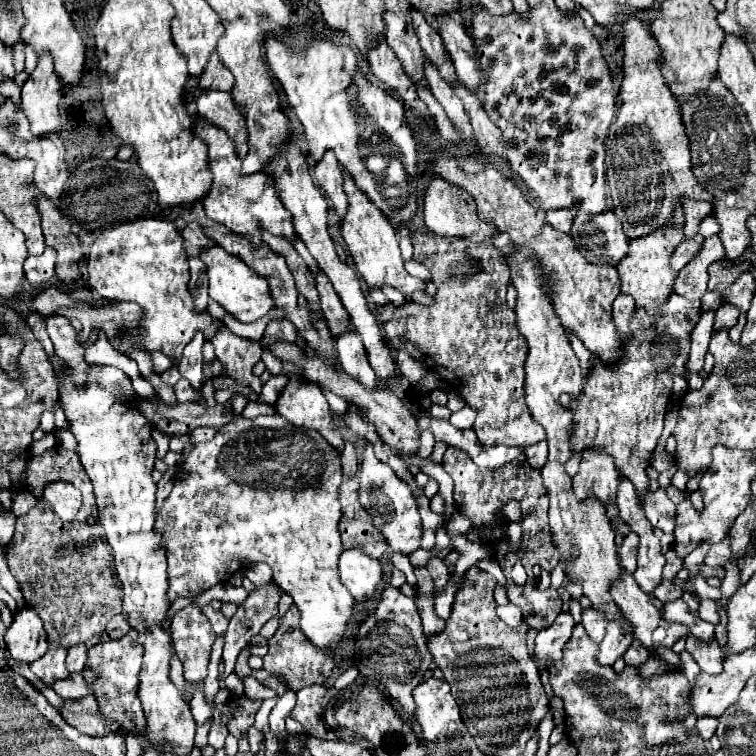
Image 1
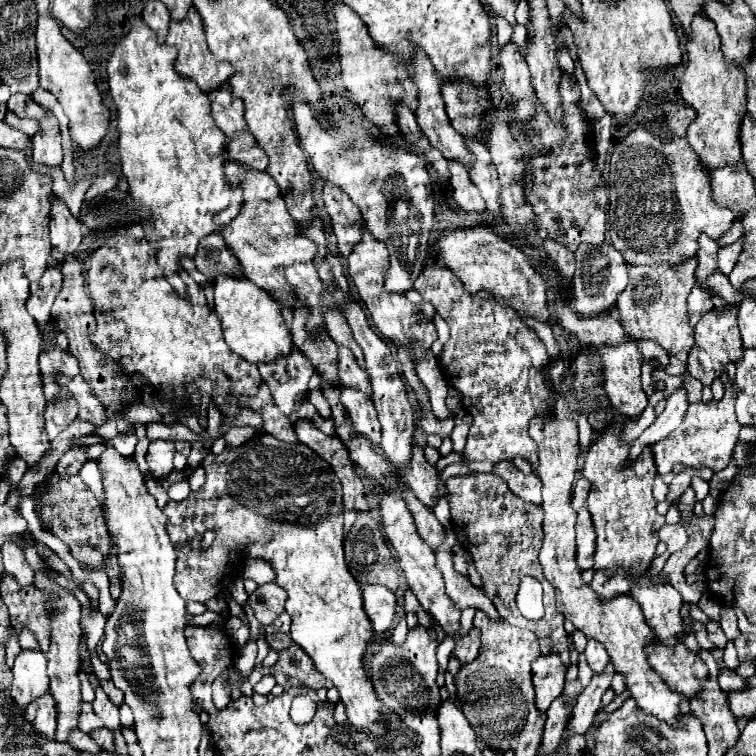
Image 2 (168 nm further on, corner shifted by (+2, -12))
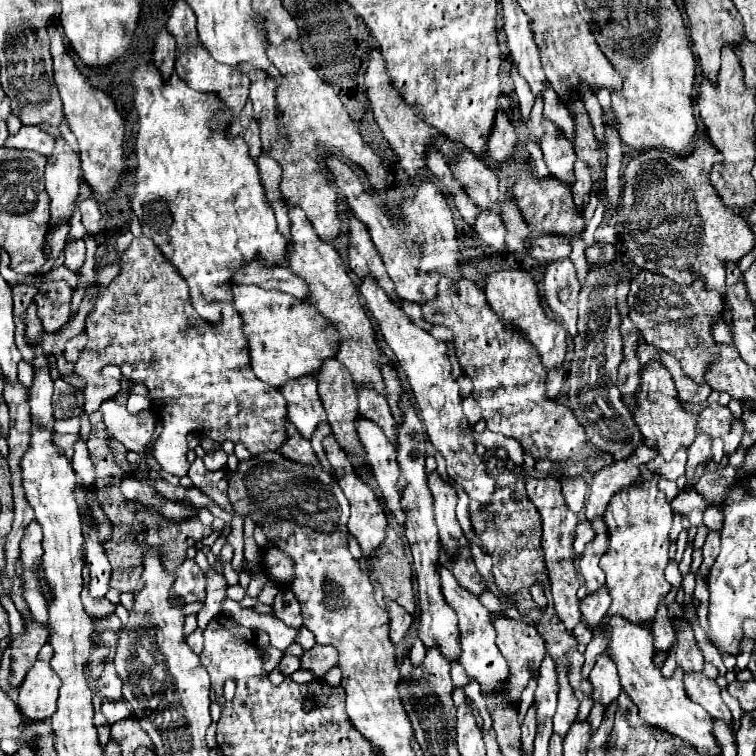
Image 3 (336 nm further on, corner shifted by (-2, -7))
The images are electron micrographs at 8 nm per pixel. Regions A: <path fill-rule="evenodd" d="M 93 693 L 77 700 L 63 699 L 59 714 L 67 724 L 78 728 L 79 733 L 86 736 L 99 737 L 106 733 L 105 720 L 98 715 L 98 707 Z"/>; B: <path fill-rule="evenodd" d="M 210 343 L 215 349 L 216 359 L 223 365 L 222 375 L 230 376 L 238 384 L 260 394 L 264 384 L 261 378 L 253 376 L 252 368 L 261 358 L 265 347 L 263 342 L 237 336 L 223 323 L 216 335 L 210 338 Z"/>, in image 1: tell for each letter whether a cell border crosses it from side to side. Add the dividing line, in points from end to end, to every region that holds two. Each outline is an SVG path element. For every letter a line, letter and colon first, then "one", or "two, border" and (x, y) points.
A: one
B: one

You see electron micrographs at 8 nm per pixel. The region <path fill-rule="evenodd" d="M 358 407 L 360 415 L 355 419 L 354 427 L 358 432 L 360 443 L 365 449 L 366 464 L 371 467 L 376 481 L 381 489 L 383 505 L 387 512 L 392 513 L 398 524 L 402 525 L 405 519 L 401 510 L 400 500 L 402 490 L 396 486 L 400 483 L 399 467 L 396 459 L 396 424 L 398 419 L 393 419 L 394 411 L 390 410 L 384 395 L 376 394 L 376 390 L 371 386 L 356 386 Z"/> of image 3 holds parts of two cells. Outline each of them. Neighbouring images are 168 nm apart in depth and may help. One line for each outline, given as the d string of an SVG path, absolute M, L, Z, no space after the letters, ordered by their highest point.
M356 386L358 407L363 418L371 419L383 428L384 435L396 444L396 424L398 419L393 419L394 411L390 410L384 395L376 394L371 386Z
M361 413L355 419L354 427L365 449L366 464L373 470L381 489L383 505L387 508L387 512L395 516L398 524L402 525L405 515L400 506L402 490L396 486L401 478L395 446L384 435L383 428L371 419L363 418Z

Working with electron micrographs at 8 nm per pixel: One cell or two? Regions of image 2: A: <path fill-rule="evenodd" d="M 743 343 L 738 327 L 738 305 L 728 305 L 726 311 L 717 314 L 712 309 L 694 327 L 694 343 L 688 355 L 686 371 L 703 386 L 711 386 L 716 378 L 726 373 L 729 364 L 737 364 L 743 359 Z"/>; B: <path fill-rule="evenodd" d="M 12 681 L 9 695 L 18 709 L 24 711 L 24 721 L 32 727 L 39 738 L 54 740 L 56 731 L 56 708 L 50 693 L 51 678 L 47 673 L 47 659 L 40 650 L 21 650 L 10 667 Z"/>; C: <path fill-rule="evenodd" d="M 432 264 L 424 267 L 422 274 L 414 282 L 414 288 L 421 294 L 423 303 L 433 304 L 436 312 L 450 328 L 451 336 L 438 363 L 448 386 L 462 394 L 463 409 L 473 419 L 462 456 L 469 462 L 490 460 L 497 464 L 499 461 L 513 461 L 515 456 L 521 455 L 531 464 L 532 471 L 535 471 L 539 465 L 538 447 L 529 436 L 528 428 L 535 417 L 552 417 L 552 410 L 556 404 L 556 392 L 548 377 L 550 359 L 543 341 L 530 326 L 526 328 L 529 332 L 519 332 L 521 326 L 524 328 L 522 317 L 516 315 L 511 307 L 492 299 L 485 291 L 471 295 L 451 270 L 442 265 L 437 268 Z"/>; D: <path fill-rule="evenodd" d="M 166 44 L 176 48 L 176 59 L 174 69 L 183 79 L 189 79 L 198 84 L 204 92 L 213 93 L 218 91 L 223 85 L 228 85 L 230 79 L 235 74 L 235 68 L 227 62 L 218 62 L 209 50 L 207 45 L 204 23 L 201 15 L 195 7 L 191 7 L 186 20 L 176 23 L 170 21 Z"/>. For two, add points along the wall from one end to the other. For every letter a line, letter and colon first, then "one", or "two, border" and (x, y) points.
A: one
B: two, border (49, 693), (40, 695), (22, 709)
C: one
D: one

